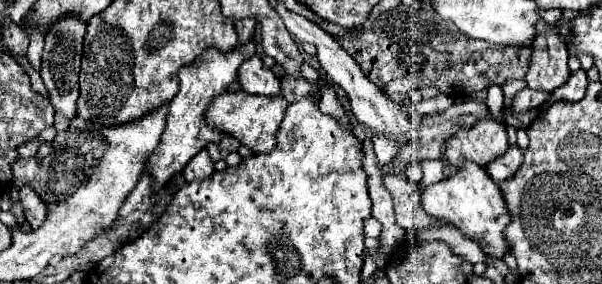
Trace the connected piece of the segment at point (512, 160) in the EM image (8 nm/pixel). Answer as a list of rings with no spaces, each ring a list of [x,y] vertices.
[[[510,144],[506,154],[500,154],[498,158],[494,158],[494,162],[490,162],[490,166],[486,166],[484,170],[488,172],[488,176],[496,182],[502,182],[510,176],[514,176],[514,172],[520,168],[524,156],[522,156],[522,148],[518,144]]]

